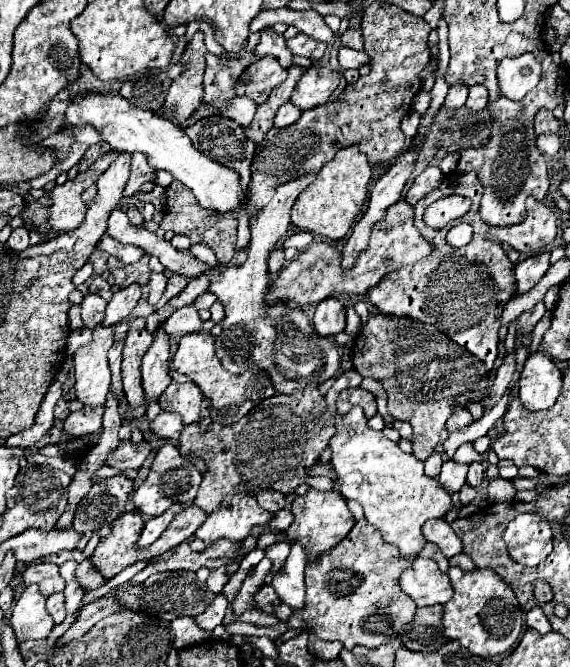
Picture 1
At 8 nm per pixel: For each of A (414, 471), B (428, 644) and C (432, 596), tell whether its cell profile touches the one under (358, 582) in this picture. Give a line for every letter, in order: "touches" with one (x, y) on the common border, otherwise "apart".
A: touches (385, 541)
B: touches (408, 622)
C: touches (401, 587)

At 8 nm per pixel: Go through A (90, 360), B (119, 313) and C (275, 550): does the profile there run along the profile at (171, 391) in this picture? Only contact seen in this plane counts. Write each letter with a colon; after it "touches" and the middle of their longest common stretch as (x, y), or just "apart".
A: apart
B: apart
C: apart

